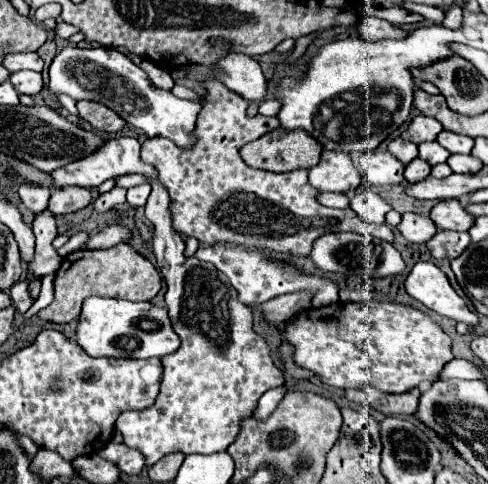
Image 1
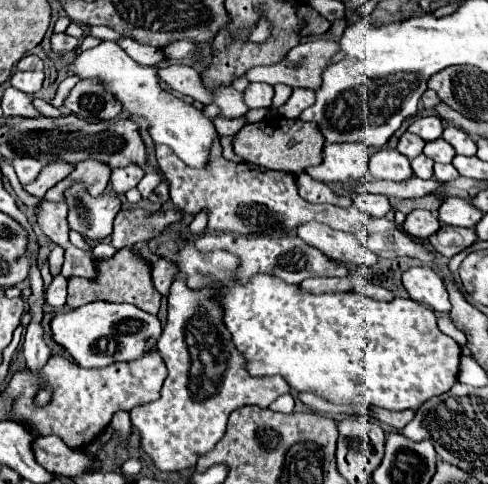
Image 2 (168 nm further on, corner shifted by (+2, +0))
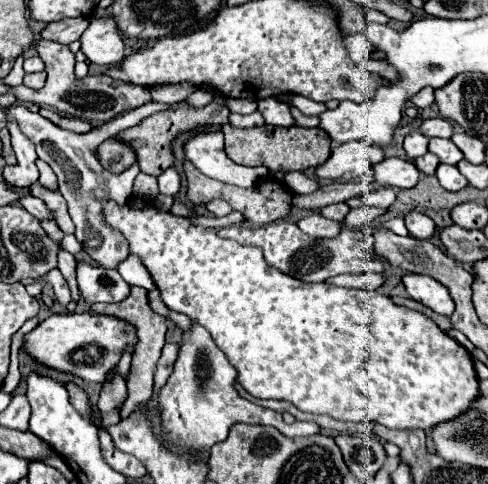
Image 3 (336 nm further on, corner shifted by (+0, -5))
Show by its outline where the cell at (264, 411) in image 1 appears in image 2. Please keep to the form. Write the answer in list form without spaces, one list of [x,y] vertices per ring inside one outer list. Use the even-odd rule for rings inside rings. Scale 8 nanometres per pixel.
[[[284,393],[284,395],[280,395],[272,405],[270,405],[270,409],[274,409],[274,411],[280,411],[280,413],[290,413],[292,409],[294,409],[294,401],[292,401],[292,395],[290,393]]]

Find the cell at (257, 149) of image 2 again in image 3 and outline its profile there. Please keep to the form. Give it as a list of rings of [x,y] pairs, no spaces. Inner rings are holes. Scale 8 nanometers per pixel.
[[[226,124],[222,132],[226,136],[226,154],[240,166],[266,166],[270,172],[302,172],[324,164],[330,154],[330,136],[322,128],[272,128],[268,124],[260,128],[236,128]]]

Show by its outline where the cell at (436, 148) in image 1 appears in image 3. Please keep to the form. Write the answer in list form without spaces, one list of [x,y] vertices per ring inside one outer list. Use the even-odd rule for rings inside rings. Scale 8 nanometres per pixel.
[[[432,138],[430,152],[436,154],[440,158],[440,162],[444,162],[444,164],[458,164],[464,158],[462,152],[458,150],[458,146],[446,138]]]

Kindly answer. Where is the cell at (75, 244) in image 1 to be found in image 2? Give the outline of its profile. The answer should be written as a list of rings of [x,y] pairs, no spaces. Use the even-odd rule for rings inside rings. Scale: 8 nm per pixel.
[[[54,247],[52,251],[50,251],[50,273],[52,275],[58,275],[60,273],[60,267],[62,267],[62,259],[64,259],[64,249],[62,247]]]

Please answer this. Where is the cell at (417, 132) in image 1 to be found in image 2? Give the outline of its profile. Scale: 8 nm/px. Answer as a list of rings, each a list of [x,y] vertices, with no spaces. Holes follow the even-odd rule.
[[[430,115],[430,117],[420,117],[416,119],[410,127],[408,127],[410,133],[414,135],[420,135],[424,141],[434,141],[442,135],[444,127],[442,127],[442,119],[436,117],[436,115]]]

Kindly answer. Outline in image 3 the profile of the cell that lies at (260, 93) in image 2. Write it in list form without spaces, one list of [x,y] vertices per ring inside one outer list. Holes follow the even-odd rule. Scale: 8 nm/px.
[[[276,98],[260,100],[258,110],[264,114],[264,120],[270,126],[294,126],[296,124],[296,120],[290,114],[290,106]]]

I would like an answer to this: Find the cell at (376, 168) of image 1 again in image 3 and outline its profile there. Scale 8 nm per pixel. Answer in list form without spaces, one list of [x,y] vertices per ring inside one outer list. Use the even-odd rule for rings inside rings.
[[[384,158],[376,168],[376,182],[384,186],[394,186],[394,188],[412,188],[416,186],[420,172],[414,166],[414,162],[404,160],[404,158]]]

